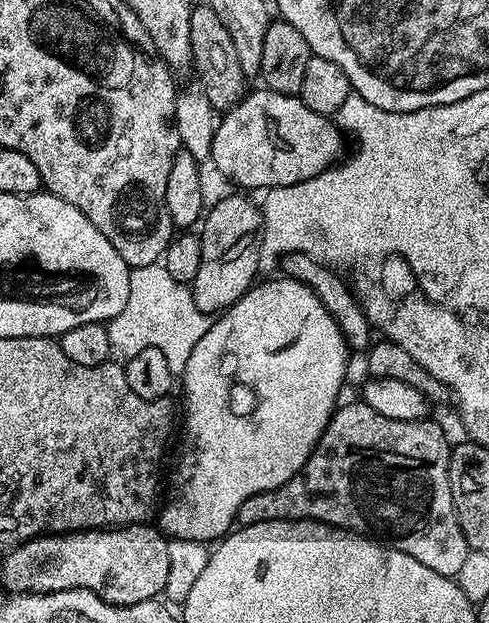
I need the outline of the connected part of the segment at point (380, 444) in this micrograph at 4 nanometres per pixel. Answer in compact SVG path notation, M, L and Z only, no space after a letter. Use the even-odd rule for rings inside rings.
M361 400L348 406L340 405L311 449L307 463L275 490L249 496L239 509L238 525L261 524L269 520L324 522L391 546L405 552L405 556L413 556L413 560L425 564L425 568L433 568L433 572L441 576L458 579L469 547L453 508L453 492L449 484L451 446L442 428L431 421L389 420L389 416L373 412L373 408Z

